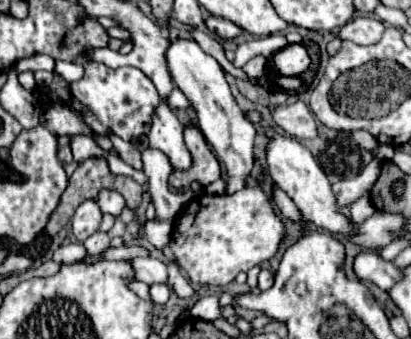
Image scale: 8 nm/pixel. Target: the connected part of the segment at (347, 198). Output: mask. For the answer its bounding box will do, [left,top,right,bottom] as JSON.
[332,157,380,207]

